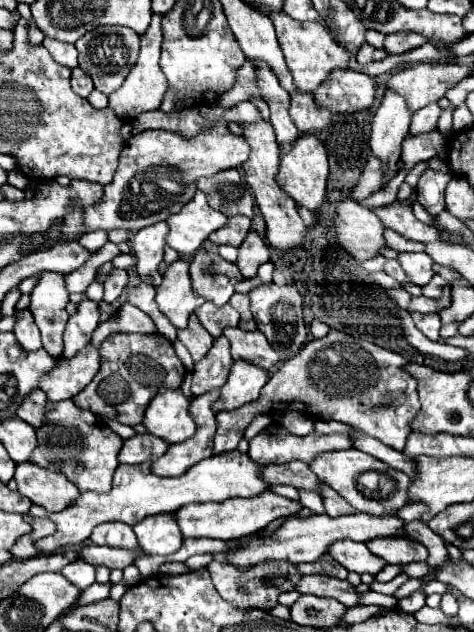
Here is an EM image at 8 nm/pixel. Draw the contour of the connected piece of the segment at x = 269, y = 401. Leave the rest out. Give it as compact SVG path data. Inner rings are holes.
M331 329L325 337L309 341L295 357L287 359L269 377L257 401L233 411L217 413L213 453L237 449L245 427L257 415L285 409L295 409L313 419L335 419L351 427L355 425L367 435L401 451L411 433L411 419L419 411L417 381L403 369L405 363L407 359L395 351Z

